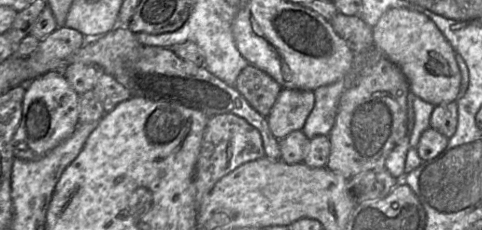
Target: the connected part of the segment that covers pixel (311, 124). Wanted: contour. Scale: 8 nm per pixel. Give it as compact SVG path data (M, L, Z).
M346 76L314 91L315 105L302 129L309 140L319 135L328 136L331 131L335 123L339 99L346 90L345 78Z

